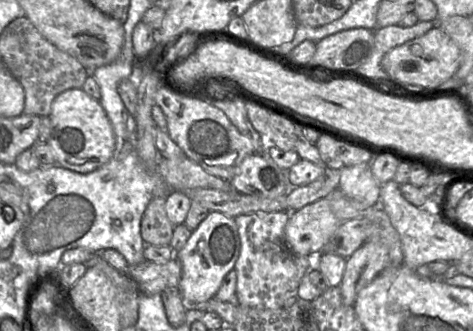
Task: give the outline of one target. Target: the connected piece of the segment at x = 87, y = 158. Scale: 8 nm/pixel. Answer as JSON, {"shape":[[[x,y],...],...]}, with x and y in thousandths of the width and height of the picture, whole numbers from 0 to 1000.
{"shape":[[[150,266],[121,287],[108,314],[104,356],[108,405],[99,435],[114,462],[118,498],[184,526],[226,492],[239,471],[243,408],[237,378],[209,305],[173,266]]]}

